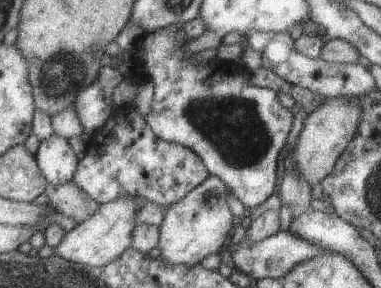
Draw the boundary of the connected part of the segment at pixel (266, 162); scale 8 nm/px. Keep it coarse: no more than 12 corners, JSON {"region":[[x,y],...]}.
{"region":[[177,24],[146,33],[148,123],[245,206],[277,192],[293,130],[244,65],[193,62]]}

